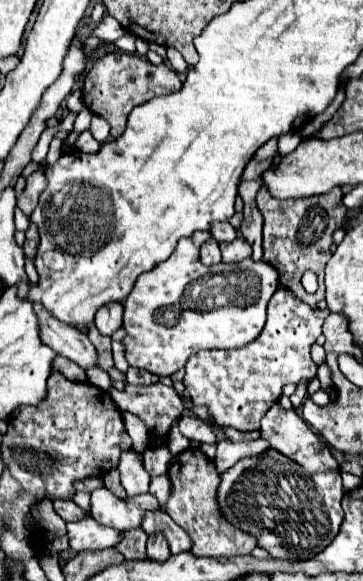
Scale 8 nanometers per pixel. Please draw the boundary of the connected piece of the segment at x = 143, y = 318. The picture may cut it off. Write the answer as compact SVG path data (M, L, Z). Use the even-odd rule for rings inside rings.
M196 231L196 235L180 239L174 253L166 261L136 279L132 293L124 301L126 337L122 339L126 345L126 359L132 367L146 369L162 377L172 375L178 369L184 369L190 355L202 349L238 349L252 343L252 339L262 333L266 323L266 305L278 289L276 269L254 259L244 259L238 265L220 263L216 267L204 267L198 255L200 247L208 239L212 239L212 233L208 231Z

